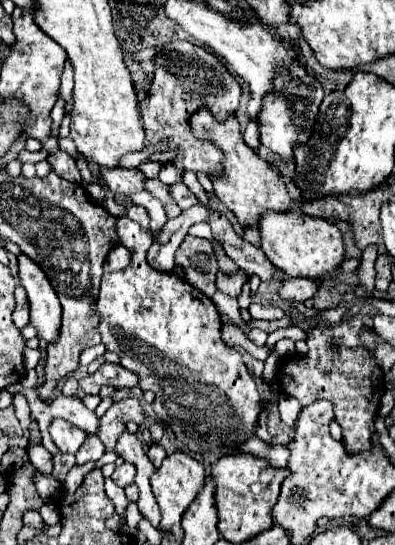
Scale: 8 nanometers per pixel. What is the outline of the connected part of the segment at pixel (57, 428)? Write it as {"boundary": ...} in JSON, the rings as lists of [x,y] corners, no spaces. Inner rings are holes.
{"boundary":[[[62,419],[52,421],[50,435],[52,435],[54,445],[58,447],[58,453],[76,453],[88,437],[78,427],[74,427],[74,425],[70,425],[68,421],[62,421]]]}

